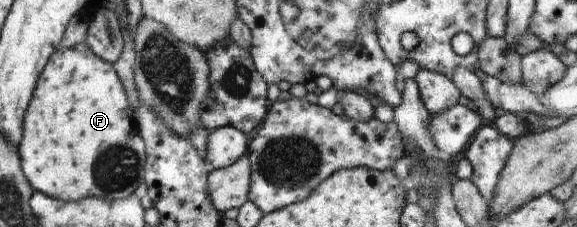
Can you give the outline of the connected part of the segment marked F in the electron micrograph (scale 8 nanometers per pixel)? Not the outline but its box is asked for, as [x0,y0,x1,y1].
[18,41,146,202]

